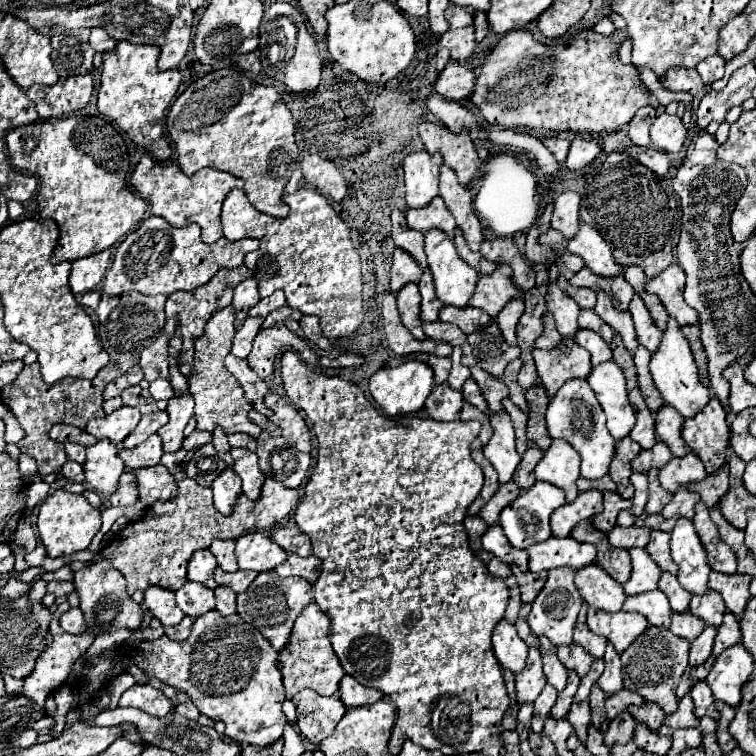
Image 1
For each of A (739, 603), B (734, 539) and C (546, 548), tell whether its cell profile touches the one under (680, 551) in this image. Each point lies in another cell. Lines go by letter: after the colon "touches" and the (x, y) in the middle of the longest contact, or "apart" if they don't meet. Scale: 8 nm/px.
A: touches (708, 579)
B: apart
C: apart

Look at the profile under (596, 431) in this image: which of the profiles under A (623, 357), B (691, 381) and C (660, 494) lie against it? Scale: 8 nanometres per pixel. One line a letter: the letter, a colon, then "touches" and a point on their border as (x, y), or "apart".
A: apart
B: apart
C: apart

